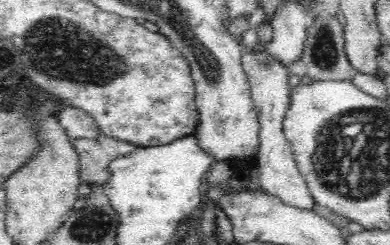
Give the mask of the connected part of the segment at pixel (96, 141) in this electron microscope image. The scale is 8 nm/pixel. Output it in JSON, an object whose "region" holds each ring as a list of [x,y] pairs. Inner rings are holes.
{"region":[[[96,136],[95,138],[80,138],[74,141],[79,156],[79,178],[81,183],[92,187],[103,186],[109,178],[108,164],[118,157],[130,156],[136,151],[134,144],[120,141],[118,138]]]}

